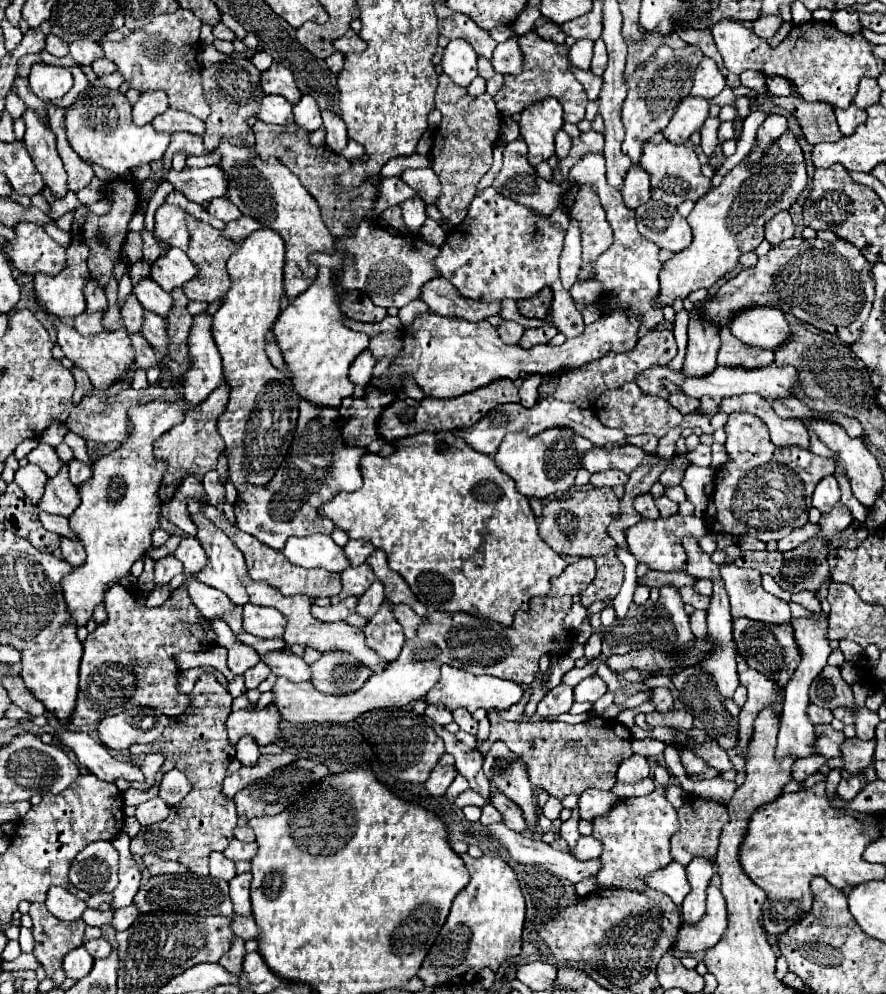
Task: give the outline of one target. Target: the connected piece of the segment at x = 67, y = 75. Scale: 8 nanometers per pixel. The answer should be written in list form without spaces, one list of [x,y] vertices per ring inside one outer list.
[[[44,62],[34,64],[30,72],[30,88],[46,104],[60,100],[72,88],[72,72]]]

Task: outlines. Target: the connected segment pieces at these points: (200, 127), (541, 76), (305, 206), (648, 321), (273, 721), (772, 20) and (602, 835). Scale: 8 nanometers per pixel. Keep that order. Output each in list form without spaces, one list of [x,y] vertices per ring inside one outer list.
[[[168,110],[160,116],[156,116],[152,120],[152,126],[158,130],[158,132],[168,132],[168,134],[174,134],[174,132],[190,132],[190,134],[202,134],[204,132],[204,122],[188,112],[182,112],[182,110]]]
[[[536,32],[518,36],[518,44],[520,44],[522,58],[524,58],[522,72],[518,76],[504,76],[504,86],[494,96],[494,102],[496,102],[496,108],[500,110],[500,114],[504,114],[504,116],[520,114],[528,104],[534,104],[546,96],[552,96],[564,108],[564,122],[578,124],[584,118],[588,98],[586,98],[586,90],[582,88],[582,84],[576,80],[576,76],[570,70],[570,66],[572,66],[570,58],[568,58],[570,48],[566,44],[556,44],[552,40],[544,40]]]
[[[220,142],[216,148],[222,152],[220,168],[224,168],[228,176],[228,200],[240,208],[242,214],[252,216],[262,224],[262,228],[270,228],[280,234],[286,244],[286,264],[284,264],[284,294],[294,298],[310,288],[316,280],[318,266],[312,266],[308,256],[314,252],[336,252],[334,236],[328,232],[326,224],[320,218],[320,208],[310,192],[300,184],[298,176],[292,174],[278,158],[270,158],[266,162],[260,160],[254,148],[232,146],[230,142]]]
[[[588,154],[584,156],[576,168],[570,172],[570,182],[576,184],[592,184],[600,196],[604,210],[608,212],[608,222],[614,228],[614,244],[604,252],[596,262],[596,280],[604,284],[604,298],[612,298],[618,302],[616,310],[604,312],[600,320],[588,324],[582,336],[568,338],[560,346],[540,344],[530,350],[508,346],[500,340],[494,326],[486,320],[482,322],[468,322],[464,318],[442,318],[432,312],[418,314],[410,326],[400,328],[402,352],[392,360],[392,366],[382,376],[372,376],[370,384],[374,388],[382,388],[382,392],[396,392],[404,390],[404,376],[410,376],[414,382],[424,390],[430,398],[456,398],[478,388],[484,388],[496,380],[516,380],[522,374],[540,374],[550,376],[548,382],[540,384],[538,402],[552,396],[558,388],[558,374],[564,368],[578,368],[586,362],[602,358],[606,352],[630,352],[638,342],[638,328],[640,320],[636,314],[642,314],[642,322],[646,328],[656,328],[664,316],[662,308],[654,308],[652,300],[658,296],[658,272],[662,268],[658,260],[656,244],[644,240],[636,230],[634,210],[626,208],[622,202],[622,194],[608,186],[606,182],[606,160],[602,154]]]
[[[270,704],[268,708],[252,710],[236,710],[228,716],[226,728],[228,728],[228,740],[234,746],[242,736],[252,736],[258,746],[272,744],[278,736],[278,722],[280,722],[278,708]]]
[[[760,16],[758,20],[752,22],[752,30],[760,38],[770,38],[770,36],[776,34],[780,24],[782,24],[780,16]]]
[[[658,786],[652,794],[642,798],[618,800],[608,810],[608,814],[596,816],[596,820],[592,820],[592,836],[600,840],[604,846],[600,854],[602,870],[598,874],[598,884],[602,888],[628,888],[636,892],[646,890],[644,876],[672,862],[670,836],[676,832],[678,832],[676,808],[666,800],[664,786]]]

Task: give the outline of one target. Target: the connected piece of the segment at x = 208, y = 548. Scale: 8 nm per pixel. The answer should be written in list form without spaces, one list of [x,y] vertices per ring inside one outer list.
[[[200,498],[188,500],[190,518],[192,518],[192,522],[198,526],[198,534],[196,534],[196,536],[198,536],[200,544],[202,544],[206,556],[208,556],[208,564],[206,564],[204,570],[198,572],[196,576],[198,576],[200,582],[204,582],[204,584],[208,584],[208,586],[212,586],[212,588],[224,592],[224,594],[232,600],[232,604],[244,606],[244,604],[248,602],[248,594],[244,592],[244,586],[242,586],[242,582],[240,582],[240,576],[244,576],[248,570],[246,570],[246,564],[244,564],[244,558],[242,558],[242,552],[234,546],[234,542],[232,542],[224,532],[220,532],[220,530],[202,514],[202,510],[200,510],[202,504],[204,504],[204,502],[202,502]]]

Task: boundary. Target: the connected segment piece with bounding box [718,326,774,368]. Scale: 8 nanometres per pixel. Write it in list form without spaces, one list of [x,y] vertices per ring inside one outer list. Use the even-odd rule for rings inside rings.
[[[720,328],[722,346],[718,350],[718,364],[722,366],[742,366],[742,368],[760,368],[774,362],[774,352],[748,346],[732,336],[730,328]]]

